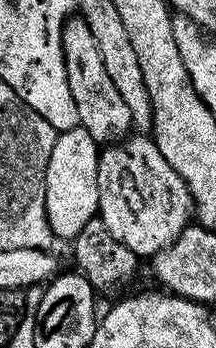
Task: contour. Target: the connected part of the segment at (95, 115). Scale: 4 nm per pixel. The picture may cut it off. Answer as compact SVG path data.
M73 16L66 21L61 30L63 56L67 68L67 84L71 84L71 96L77 105L77 121L87 130L99 144L110 141L112 134L120 130L129 130L131 112L119 96L119 88L115 88L115 80L107 76L107 67L103 64L103 56L99 56L99 44L95 44L95 36L91 36L91 28L85 19Z

